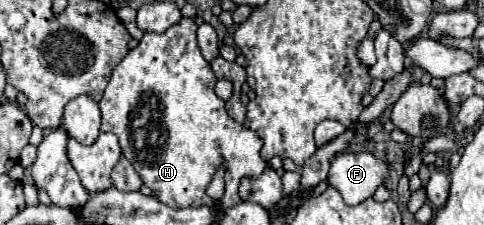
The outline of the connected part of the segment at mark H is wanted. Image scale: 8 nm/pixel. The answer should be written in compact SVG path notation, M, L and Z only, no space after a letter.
M182 18L178 24L170 26L164 34L144 34L134 50L130 50L122 62L114 68L112 80L104 90L100 100L102 110L102 132L112 132L120 140L122 154L132 162L142 182L154 190L156 198L172 208L186 206L212 206L212 200L206 196L206 186L212 180L220 164L226 166L226 192L222 198L224 208L230 208L240 202L238 184L242 176L256 176L268 164L260 158L262 142L256 132L236 124L226 108L224 100L214 94L216 76L210 64L202 58L196 44L198 24L192 18Z

